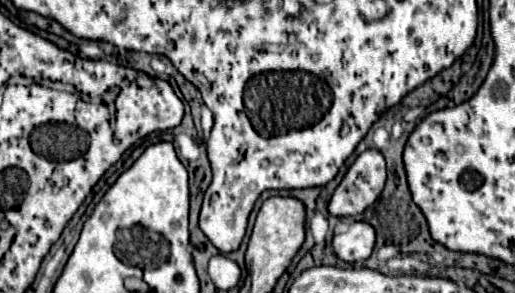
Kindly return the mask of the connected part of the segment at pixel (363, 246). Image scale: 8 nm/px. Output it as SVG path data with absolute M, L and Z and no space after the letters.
M364 220L354 222L348 228L348 232L336 234L334 240L332 240L334 254L344 262L362 262L362 260L366 260L372 254L374 244L376 244L376 232Z

